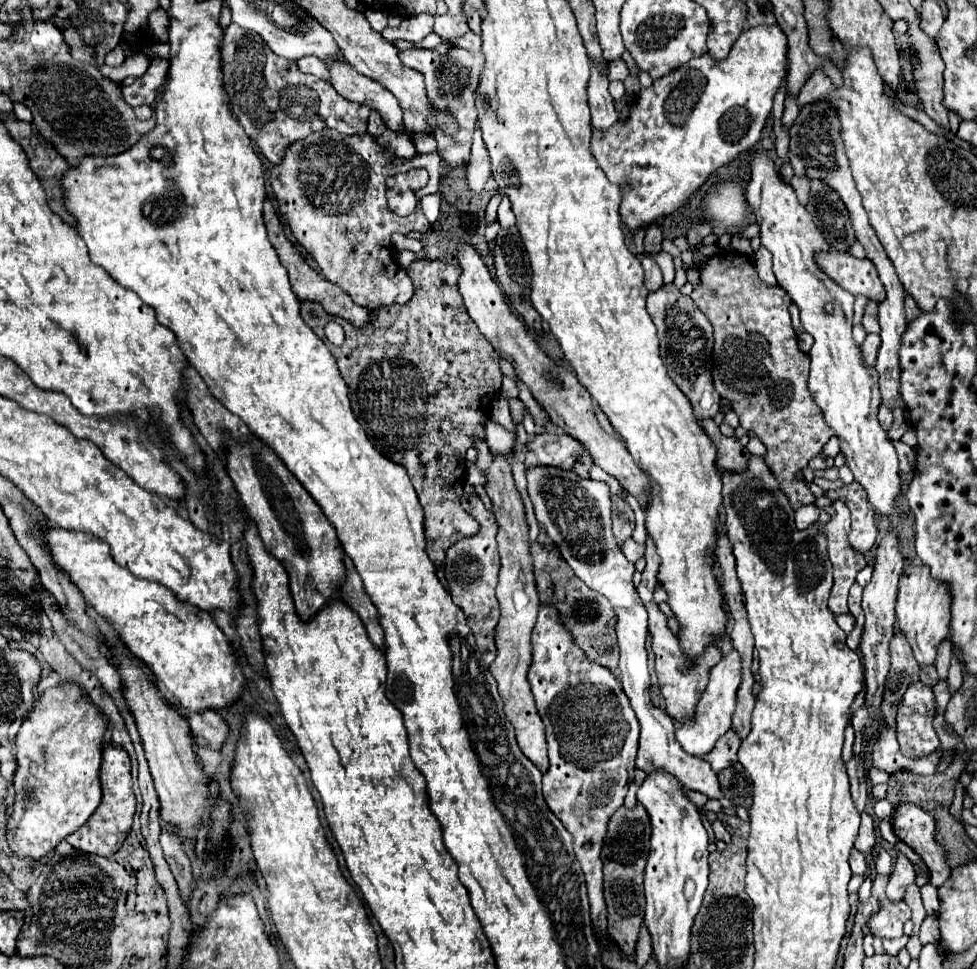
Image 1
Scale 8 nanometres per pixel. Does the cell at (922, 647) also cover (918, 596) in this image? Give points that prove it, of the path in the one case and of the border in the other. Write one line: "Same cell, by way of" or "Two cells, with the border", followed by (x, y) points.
Same cell, by way of (931, 624)

